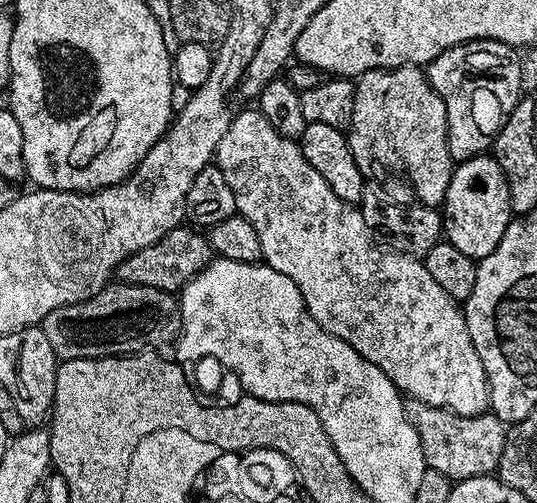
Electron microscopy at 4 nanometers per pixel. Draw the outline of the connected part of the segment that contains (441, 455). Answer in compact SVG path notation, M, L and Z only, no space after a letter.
M410 397L404 398L404 411L410 424L414 424L414 432L418 432L427 469L442 472L442 476L451 478L453 483L492 476L499 471L508 430L495 414L485 412L478 416L458 416L452 410L434 408L421 398Z

